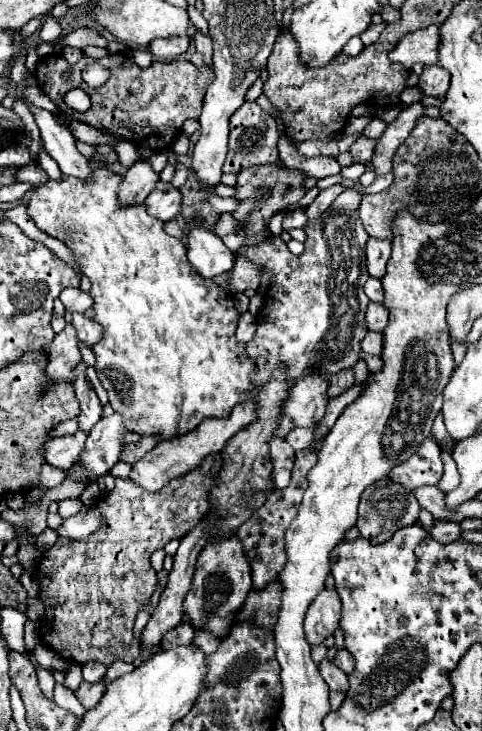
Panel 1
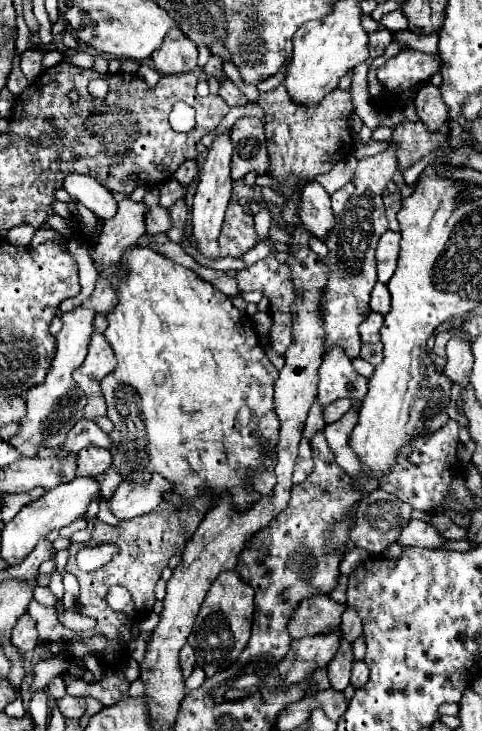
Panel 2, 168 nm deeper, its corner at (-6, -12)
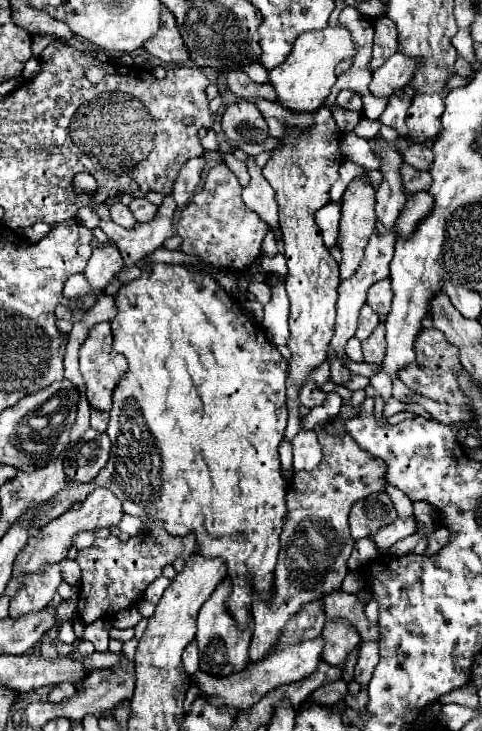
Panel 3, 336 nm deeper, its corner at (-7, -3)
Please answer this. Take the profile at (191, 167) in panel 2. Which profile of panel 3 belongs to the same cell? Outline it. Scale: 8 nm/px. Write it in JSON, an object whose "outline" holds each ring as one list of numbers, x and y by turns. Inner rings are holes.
{"outline":[[196,157,196,159,190,159,180,169,180,175,178,175,178,179,174,183,174,191,172,191,174,201,178,203,178,207,184,207,192,199,198,183,200,183,204,165,206,165,206,159,204,157]]}

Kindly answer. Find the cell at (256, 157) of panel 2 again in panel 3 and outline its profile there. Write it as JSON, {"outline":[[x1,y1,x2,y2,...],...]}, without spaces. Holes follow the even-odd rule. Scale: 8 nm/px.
{"outline":[[238,99,224,107,222,111,222,131,230,139,246,139,252,143,262,141,268,137,268,125,258,111,256,103]]}

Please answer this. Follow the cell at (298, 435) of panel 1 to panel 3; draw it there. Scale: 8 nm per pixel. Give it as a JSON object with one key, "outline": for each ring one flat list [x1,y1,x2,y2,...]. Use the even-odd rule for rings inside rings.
{"outline":[[388,485,388,487,386,487,386,493,388,493,388,497,390,497,392,503,394,503,394,509,396,509,396,513,398,513,398,519,406,519,406,517,412,517,412,515,414,515,412,501,410,501,400,489]]}

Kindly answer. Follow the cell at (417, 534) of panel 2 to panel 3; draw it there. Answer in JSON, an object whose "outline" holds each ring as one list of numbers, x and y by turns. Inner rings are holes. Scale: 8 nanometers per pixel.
{"outline":[[414,517,404,519,404,521,402,521,402,519,396,519,396,521,392,521,390,525,382,527,380,531,376,531,370,539,372,539,374,545,376,545,378,555,386,555,388,549,390,549,396,541,412,535,414,531,416,531,416,519,414,519]]}

